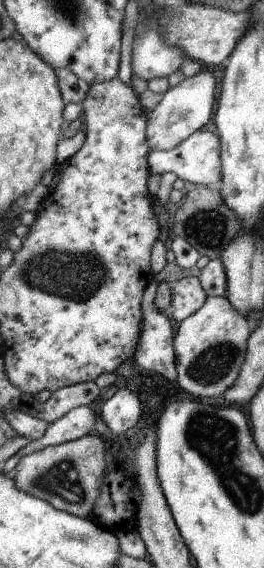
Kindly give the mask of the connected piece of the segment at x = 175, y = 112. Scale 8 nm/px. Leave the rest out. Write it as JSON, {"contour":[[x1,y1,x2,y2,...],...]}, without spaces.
{"contour":[[200,70,192,77,184,78,178,85,167,91,156,107,150,111,148,139,151,151,169,151,183,143,192,133,205,127,213,115,217,97,217,81,208,70]]}

